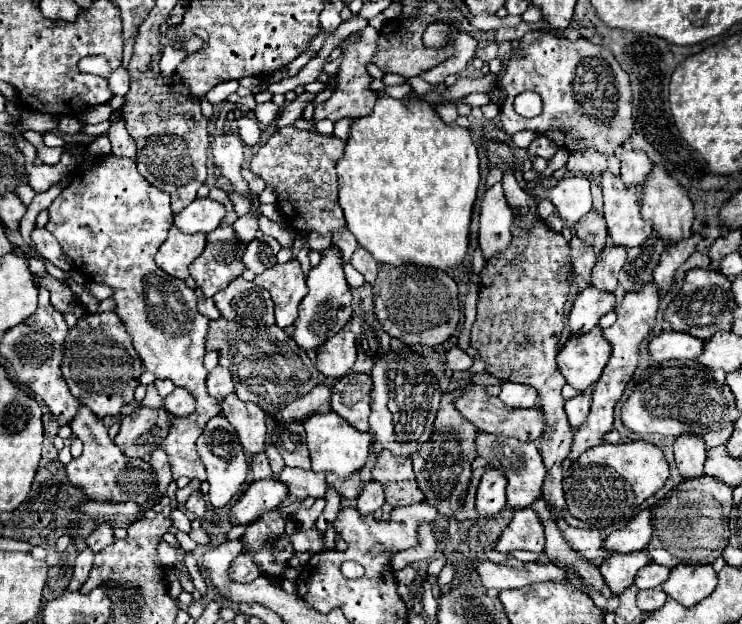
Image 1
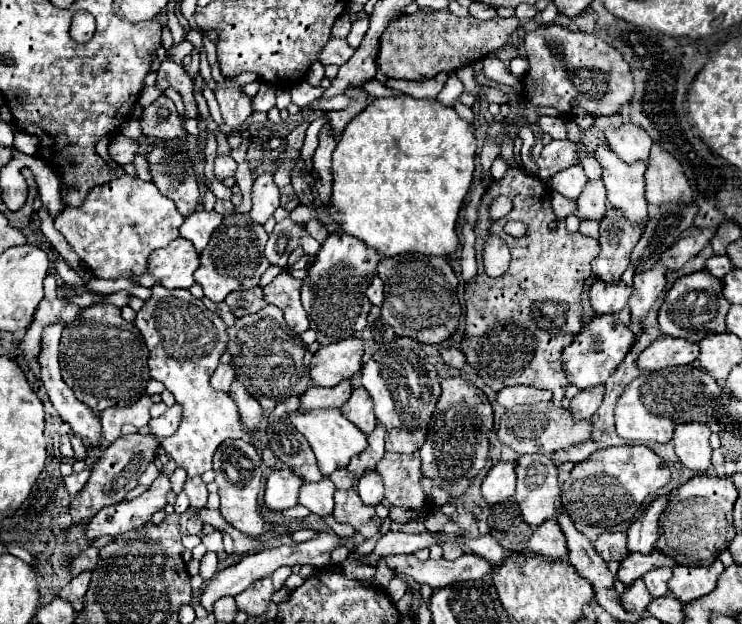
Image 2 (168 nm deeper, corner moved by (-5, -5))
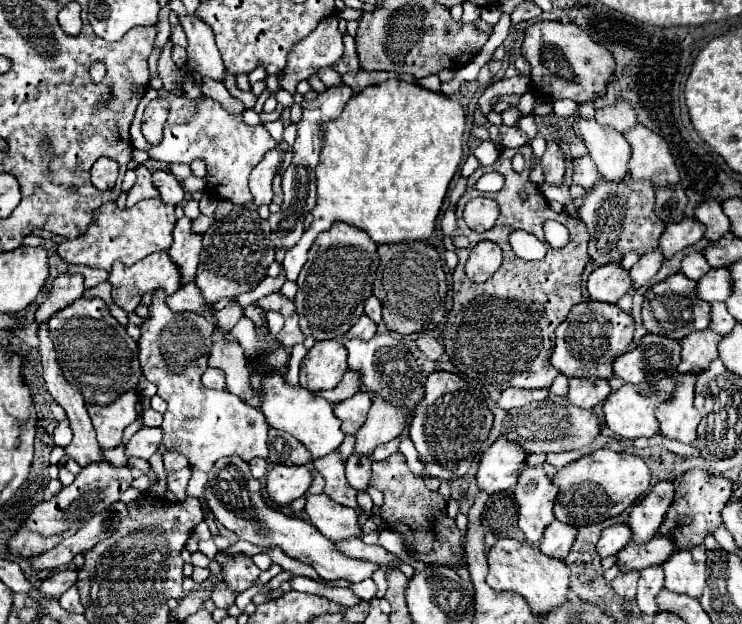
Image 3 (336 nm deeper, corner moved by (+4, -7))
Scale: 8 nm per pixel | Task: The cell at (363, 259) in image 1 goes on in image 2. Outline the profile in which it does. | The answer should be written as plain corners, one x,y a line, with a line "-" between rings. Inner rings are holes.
373,277
371,285
369,285
369,289
367,289
367,297
369,297
369,301
371,301
373,305
381,307
381,303
383,303
383,283
381,283
379,277

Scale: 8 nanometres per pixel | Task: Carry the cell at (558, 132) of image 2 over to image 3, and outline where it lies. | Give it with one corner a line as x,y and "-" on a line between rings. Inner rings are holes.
548,141
548,147
540,159
540,165
548,183
554,183
554,185
562,183
564,169
566,169
566,155
556,141

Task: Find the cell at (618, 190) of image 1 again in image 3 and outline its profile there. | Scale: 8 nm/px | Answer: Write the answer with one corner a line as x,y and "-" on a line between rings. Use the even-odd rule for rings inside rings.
576,117
574,133
584,141
590,157
594,159
598,173
606,181
620,181
628,173
630,163
630,145
620,131
612,127
602,127
594,119

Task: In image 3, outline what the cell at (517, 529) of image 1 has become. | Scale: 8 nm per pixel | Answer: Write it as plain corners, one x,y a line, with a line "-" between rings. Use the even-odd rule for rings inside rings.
552,521
546,531
544,531
544,537
542,537
542,543
540,543
540,551
548,557
556,557
556,559
564,559
574,543
578,535
578,529
576,527
570,527
562,521

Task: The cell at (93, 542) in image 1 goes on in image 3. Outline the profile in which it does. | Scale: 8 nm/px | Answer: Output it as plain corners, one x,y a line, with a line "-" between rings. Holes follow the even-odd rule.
68,569
68,571
58,571
58,573
54,573
50,579
44,579
42,583
40,583
40,591
42,591
42,595
46,595
48,599
60,599
60,595
64,593
64,591
68,591
74,583
76,583
76,571
74,569

